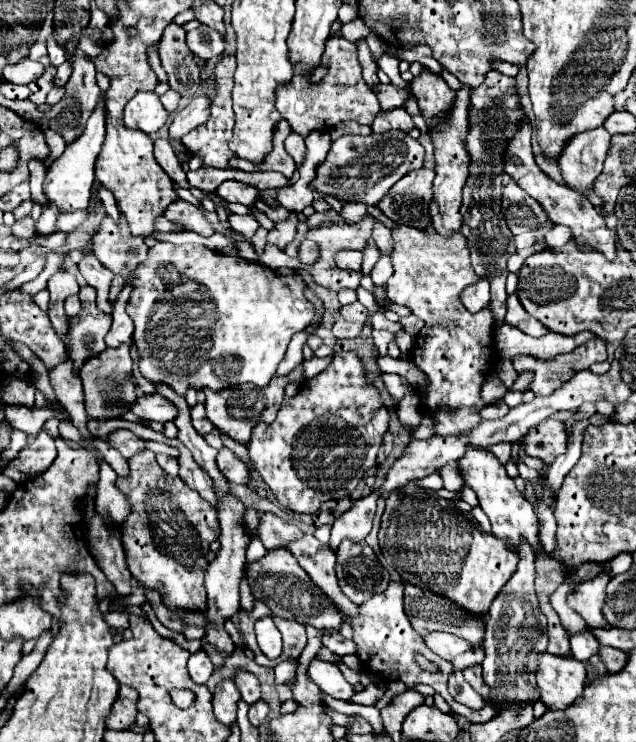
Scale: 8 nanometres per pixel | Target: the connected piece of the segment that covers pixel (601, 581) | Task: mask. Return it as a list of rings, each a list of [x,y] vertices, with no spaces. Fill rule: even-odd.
[[[608,562],[598,564],[600,572],[590,578],[590,580],[578,580],[576,582],[576,570],[562,566],[564,582],[572,580],[570,592],[566,596],[566,602],[572,610],[576,610],[588,628],[608,628],[608,620],[604,620],[602,606],[606,600],[606,586],[610,582],[610,572],[608,572]]]

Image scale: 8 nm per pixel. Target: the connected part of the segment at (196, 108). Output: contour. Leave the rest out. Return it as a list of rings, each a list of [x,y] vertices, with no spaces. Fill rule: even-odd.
[[[190,102],[184,110],[176,112],[172,118],[172,124],[168,128],[170,140],[186,136],[190,130],[198,128],[200,124],[206,124],[210,116],[210,104],[208,102]]]

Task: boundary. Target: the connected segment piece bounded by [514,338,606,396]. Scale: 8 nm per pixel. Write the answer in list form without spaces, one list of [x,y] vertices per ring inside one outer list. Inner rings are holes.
[[[592,338],[586,344],[580,344],[578,348],[574,348],[572,352],[560,354],[546,362],[538,362],[532,356],[516,356],[514,368],[516,372],[532,370],[534,380],[528,388],[536,396],[550,396],[560,384],[570,380],[576,372],[600,360],[606,360],[606,342],[600,338]]]

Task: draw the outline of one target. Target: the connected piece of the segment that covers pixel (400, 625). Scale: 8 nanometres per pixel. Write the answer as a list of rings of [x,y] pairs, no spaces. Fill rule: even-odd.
[[[390,582],[388,588],[376,596],[372,596],[368,602],[364,602],[360,606],[360,616],[354,618],[350,624],[354,628],[354,642],[356,642],[356,648],[358,648],[358,658],[362,660],[364,668],[368,668],[370,672],[378,674],[378,676],[384,676],[384,678],[400,678],[402,674],[410,674],[412,680],[402,680],[408,688],[412,688],[412,684],[428,684],[432,686],[438,694],[442,694],[442,698],[452,706],[454,712],[458,714],[464,714],[468,716],[470,722],[488,722],[494,714],[496,714],[496,708],[492,710],[468,710],[466,706],[458,704],[450,692],[448,692],[448,676],[452,674],[452,664],[448,660],[442,660],[440,656],[436,656],[434,652],[430,652],[424,642],[422,642],[422,636],[412,628],[408,616],[404,614],[404,608],[402,608],[402,594],[404,594],[404,584],[402,582]],[[414,652],[420,652],[424,654],[428,660],[436,662],[438,668],[442,670],[442,674],[430,674],[430,672],[424,672],[416,660],[414,660]]]

